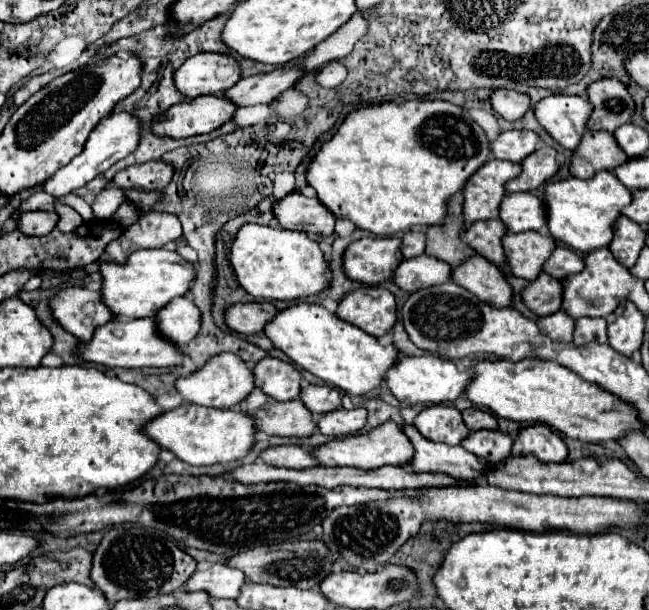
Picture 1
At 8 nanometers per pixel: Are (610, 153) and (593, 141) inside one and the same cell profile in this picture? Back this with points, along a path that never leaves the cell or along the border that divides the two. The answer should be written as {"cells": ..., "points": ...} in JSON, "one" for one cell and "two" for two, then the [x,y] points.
{"cells":"one","points":[[603,146]]}

